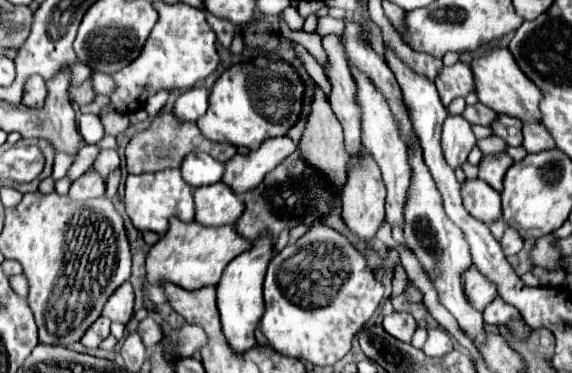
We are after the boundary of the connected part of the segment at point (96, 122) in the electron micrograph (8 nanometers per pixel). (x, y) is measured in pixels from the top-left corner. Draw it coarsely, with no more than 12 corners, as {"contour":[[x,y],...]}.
{"contour":[[84,114],[84,140],[96,144],[104,136],[100,118]]}

